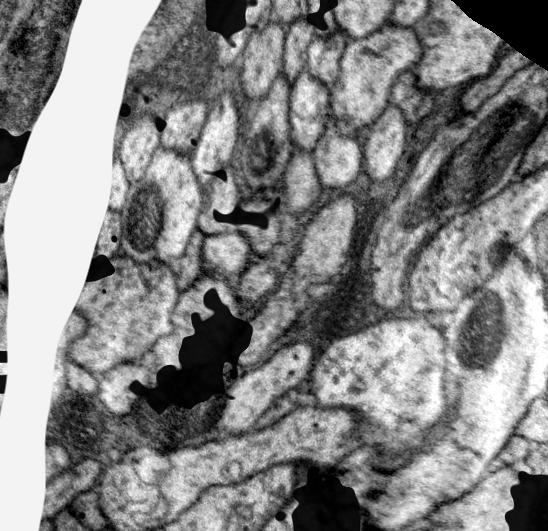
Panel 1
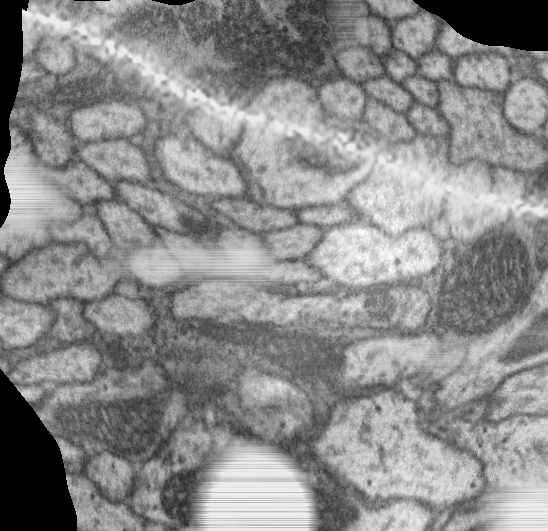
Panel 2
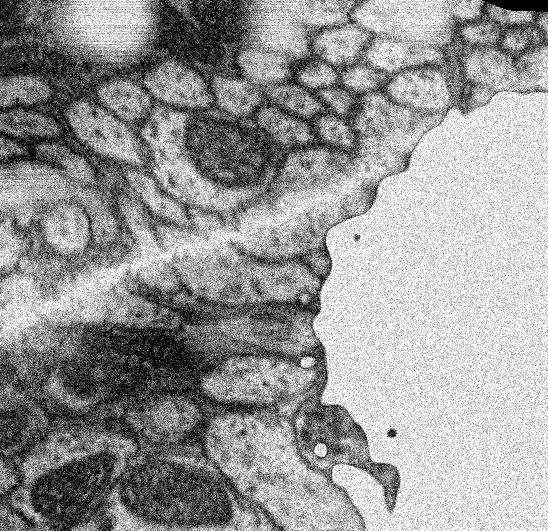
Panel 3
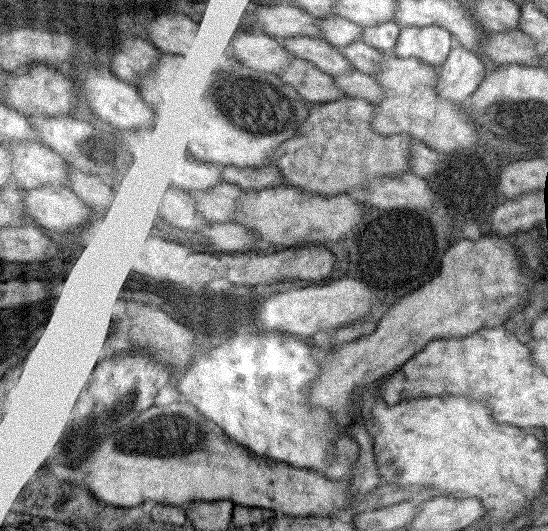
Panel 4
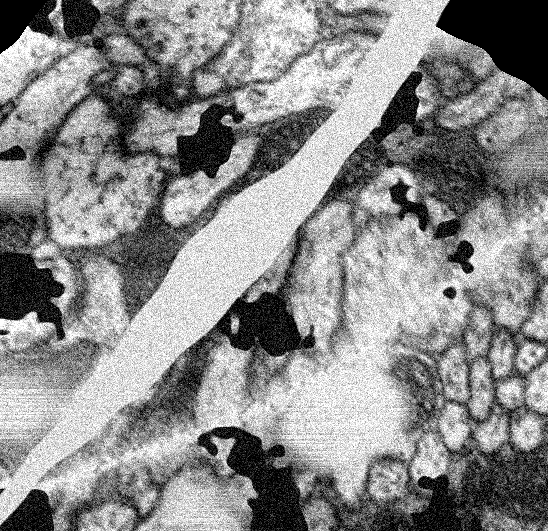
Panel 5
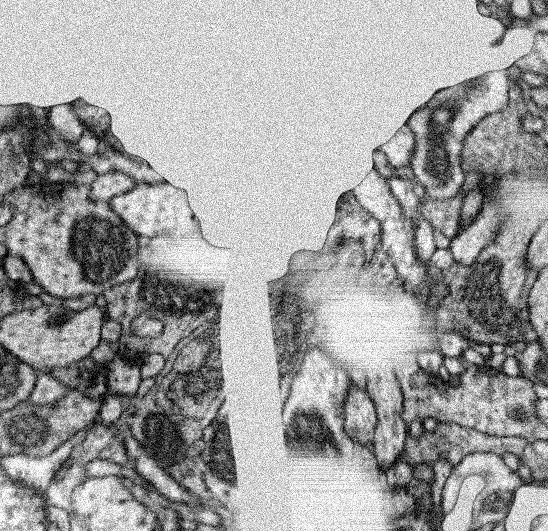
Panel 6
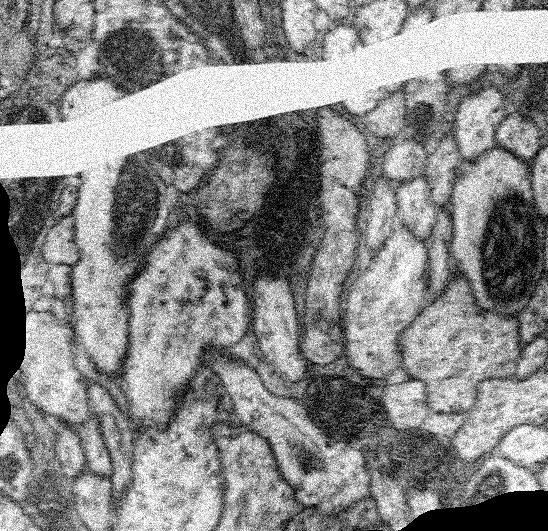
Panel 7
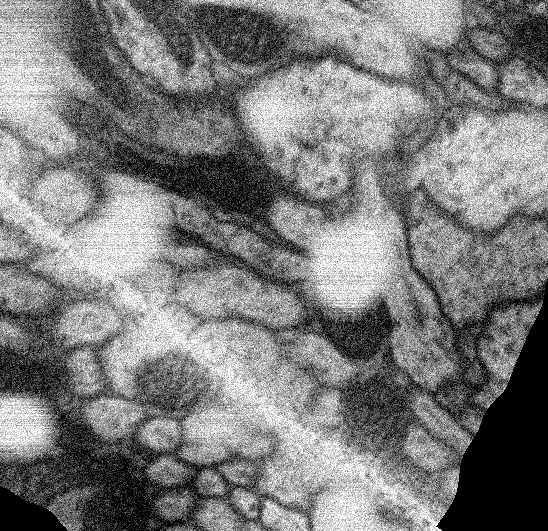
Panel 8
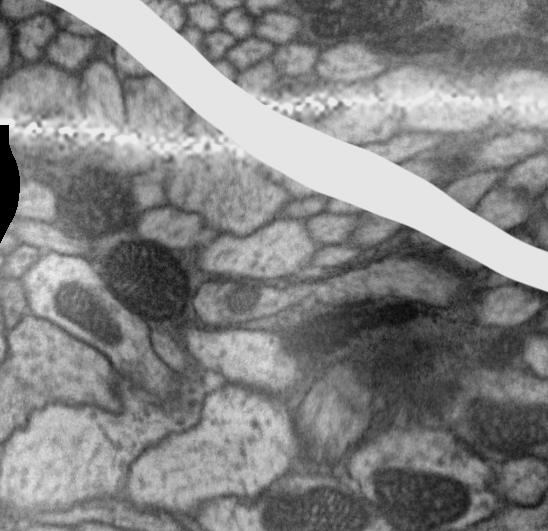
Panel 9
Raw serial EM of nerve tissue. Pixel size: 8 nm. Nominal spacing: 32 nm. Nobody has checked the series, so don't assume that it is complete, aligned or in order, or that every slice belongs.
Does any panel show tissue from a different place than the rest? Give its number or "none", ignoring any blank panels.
6

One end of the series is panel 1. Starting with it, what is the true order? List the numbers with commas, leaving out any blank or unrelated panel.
1, 5, 4, 8, 7, 2, 9, 3

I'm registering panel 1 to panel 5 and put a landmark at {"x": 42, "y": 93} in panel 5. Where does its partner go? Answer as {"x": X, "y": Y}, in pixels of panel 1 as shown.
{"x": 452, "y": 480}

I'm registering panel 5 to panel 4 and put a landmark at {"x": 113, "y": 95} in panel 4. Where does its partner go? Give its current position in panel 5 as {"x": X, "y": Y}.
{"x": 351, "y": 478}

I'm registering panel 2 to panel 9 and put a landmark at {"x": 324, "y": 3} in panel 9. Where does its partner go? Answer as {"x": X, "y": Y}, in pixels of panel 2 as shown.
{"x": 305, "y": 35}

